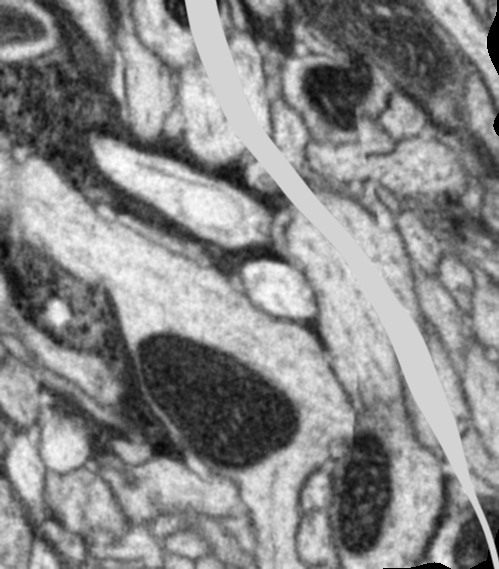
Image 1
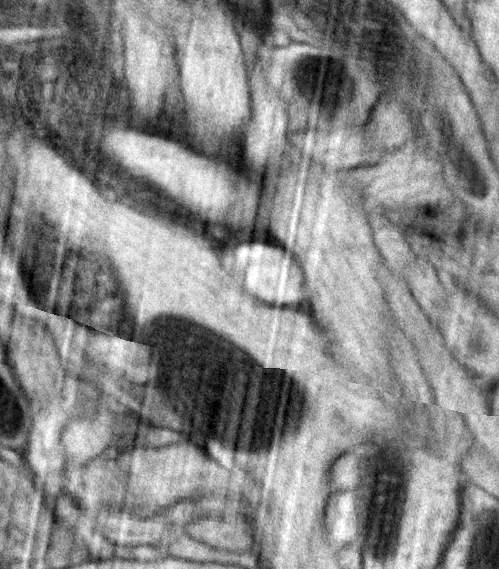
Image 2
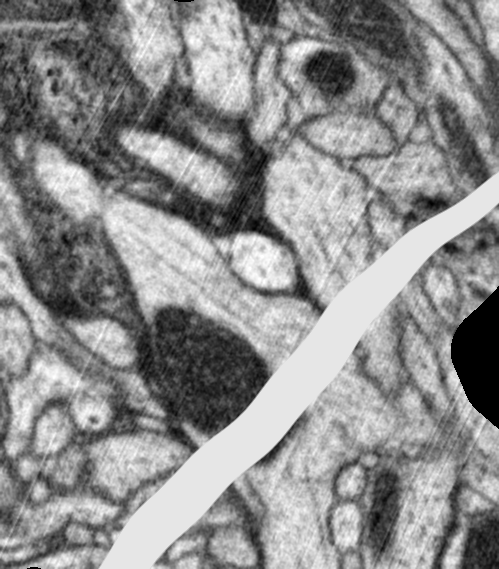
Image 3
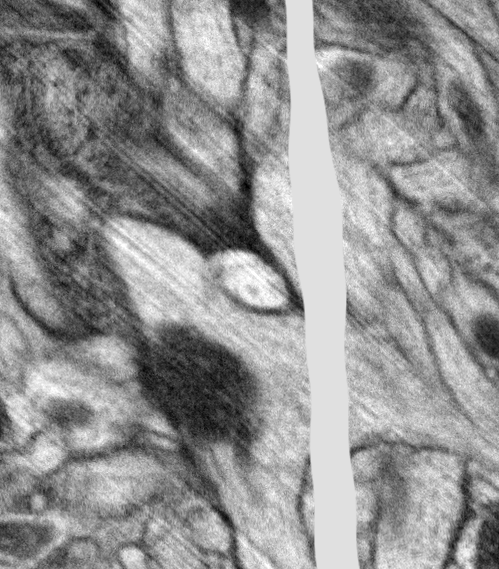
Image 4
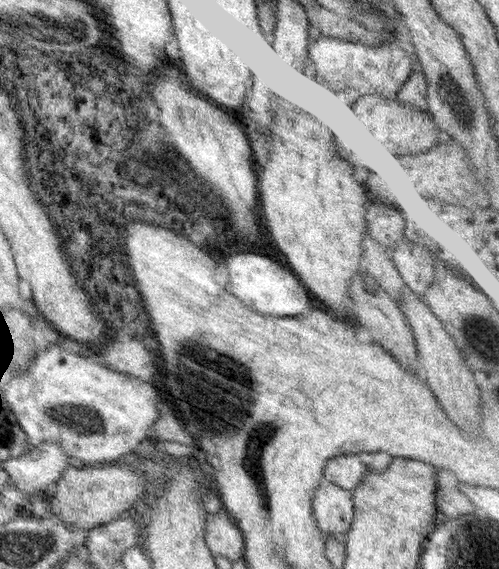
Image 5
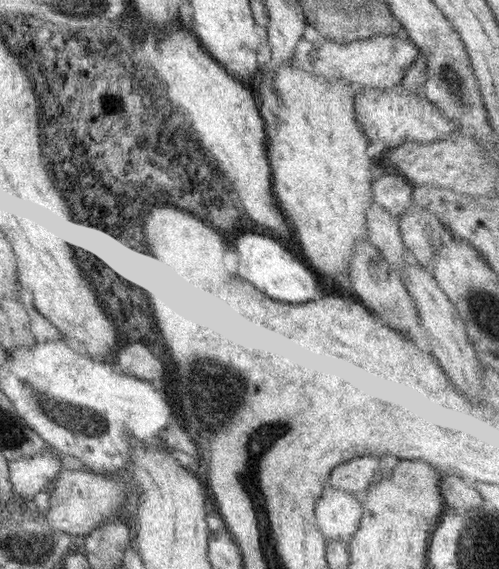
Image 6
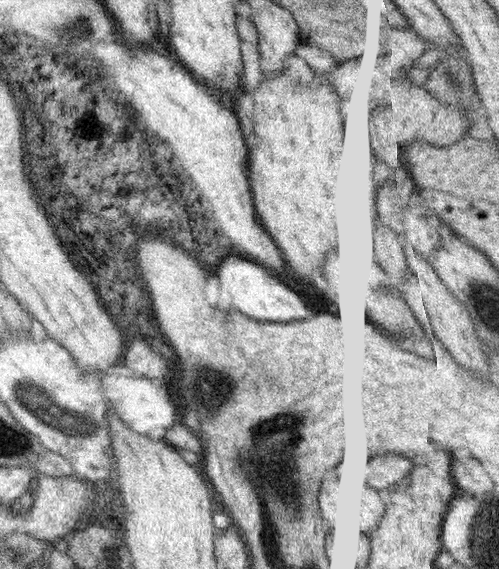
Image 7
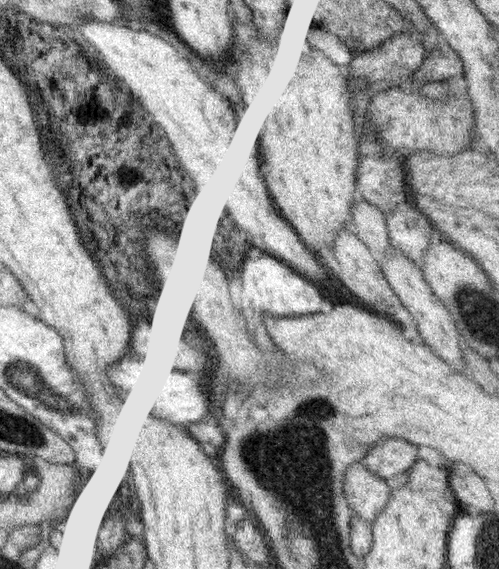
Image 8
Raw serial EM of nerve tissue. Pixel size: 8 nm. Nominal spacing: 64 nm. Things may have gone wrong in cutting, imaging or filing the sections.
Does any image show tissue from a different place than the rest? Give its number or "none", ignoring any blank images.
none

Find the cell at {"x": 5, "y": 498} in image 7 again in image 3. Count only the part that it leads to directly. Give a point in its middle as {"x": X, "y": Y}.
{"x": 55, "y": 430}

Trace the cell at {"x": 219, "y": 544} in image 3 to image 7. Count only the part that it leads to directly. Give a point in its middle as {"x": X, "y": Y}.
{"x": 231, "y": 551}

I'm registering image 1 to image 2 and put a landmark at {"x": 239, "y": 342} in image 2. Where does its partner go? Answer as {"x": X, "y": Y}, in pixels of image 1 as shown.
{"x": 242, "y": 359}

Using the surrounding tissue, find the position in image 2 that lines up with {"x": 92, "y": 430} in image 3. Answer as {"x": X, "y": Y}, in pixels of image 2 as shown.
{"x": 117, "y": 446}

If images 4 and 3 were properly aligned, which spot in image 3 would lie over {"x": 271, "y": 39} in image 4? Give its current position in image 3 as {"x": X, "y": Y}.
{"x": 277, "y": 32}

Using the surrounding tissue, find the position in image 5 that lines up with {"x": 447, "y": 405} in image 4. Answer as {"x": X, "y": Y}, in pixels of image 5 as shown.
{"x": 431, "y": 413}

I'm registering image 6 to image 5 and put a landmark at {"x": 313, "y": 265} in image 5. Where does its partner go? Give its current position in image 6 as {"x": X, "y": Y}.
{"x": 323, "y": 249}

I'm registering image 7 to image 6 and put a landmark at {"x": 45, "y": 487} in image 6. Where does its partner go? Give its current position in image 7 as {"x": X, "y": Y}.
{"x": 30, "y": 489}

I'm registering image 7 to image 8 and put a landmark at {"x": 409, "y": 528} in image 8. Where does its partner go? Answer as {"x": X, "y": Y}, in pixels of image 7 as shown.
{"x": 407, "y": 537}

